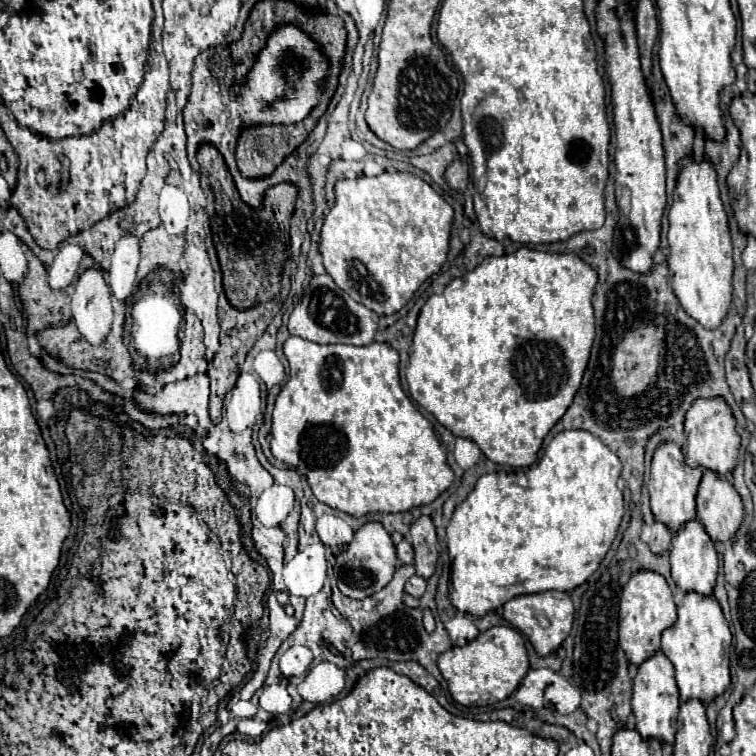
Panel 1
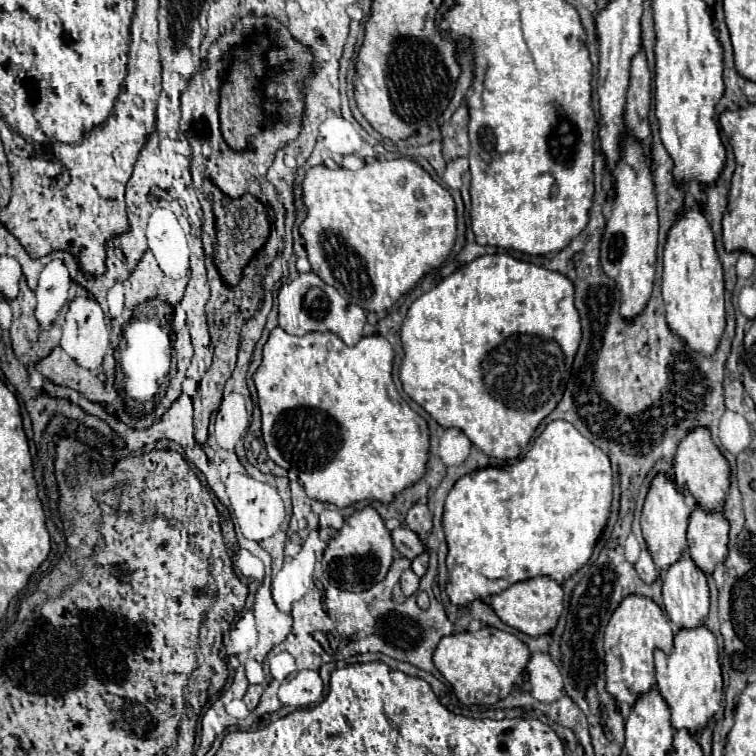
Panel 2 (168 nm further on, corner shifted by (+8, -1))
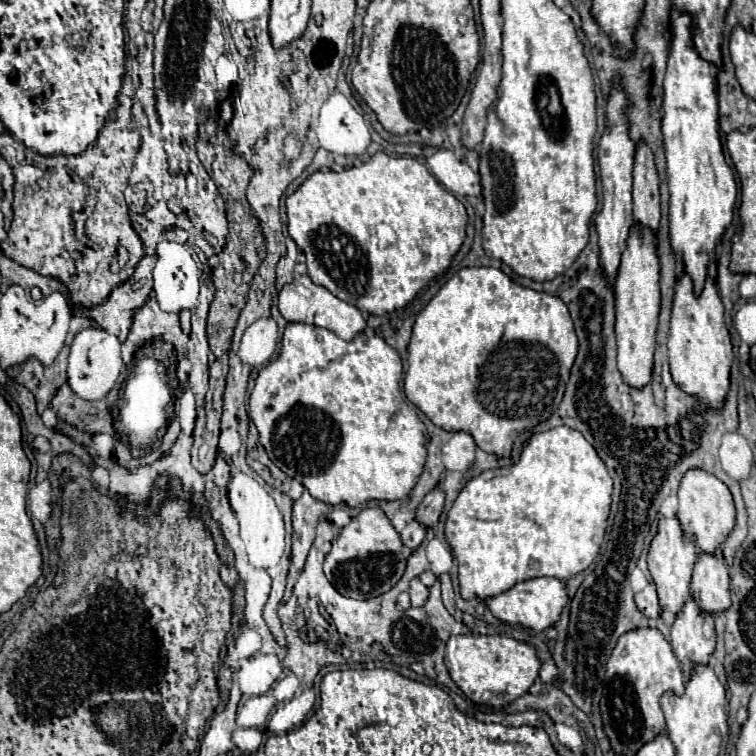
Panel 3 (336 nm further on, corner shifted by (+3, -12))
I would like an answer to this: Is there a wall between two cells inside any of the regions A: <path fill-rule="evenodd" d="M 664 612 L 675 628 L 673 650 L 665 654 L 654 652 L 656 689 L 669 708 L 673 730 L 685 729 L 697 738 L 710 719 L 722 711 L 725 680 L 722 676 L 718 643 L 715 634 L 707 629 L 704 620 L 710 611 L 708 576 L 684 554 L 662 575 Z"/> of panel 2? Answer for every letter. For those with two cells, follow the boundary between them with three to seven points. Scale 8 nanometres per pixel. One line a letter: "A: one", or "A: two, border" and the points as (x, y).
A: two, border (703, 625), (698, 624), (694, 628), (675, 630)

